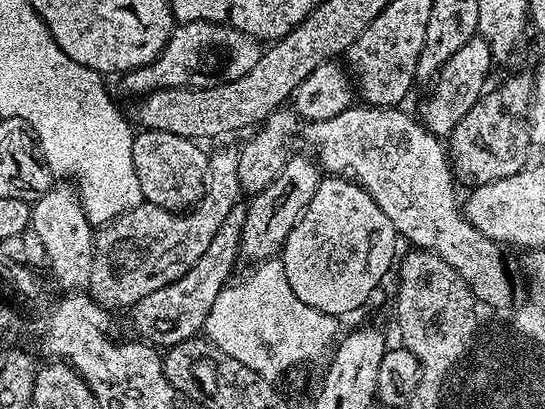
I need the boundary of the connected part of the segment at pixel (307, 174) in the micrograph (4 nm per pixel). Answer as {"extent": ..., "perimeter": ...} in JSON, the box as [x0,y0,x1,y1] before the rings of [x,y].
{"extent":[240,155,321,262],"perimeter":[[[289,155],[286,166],[282,166],[282,174],[278,174],[278,178],[274,178],[274,182],[270,182],[270,186],[266,186],[266,190],[255,193],[251,197],[252,204],[247,205],[246,226],[242,226],[242,238],[240,239],[241,257],[244,260],[252,260],[251,262],[273,259],[283,249],[286,238],[292,233],[294,226],[300,223],[300,215],[310,206],[310,198],[314,198],[314,194],[321,183],[321,169],[311,155]]]}

